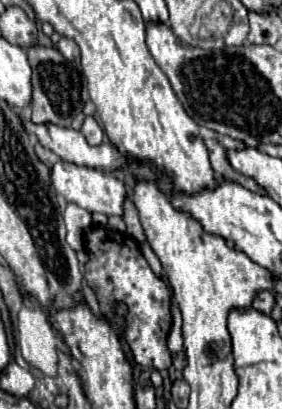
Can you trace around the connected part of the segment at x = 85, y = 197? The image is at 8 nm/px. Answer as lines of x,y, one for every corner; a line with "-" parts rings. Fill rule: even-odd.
56,162
50,170
50,178
54,178
56,194
64,196
66,202
74,202
76,206
88,212
100,212
106,216
112,216
112,214
122,216
122,202
126,198
126,190
124,190
124,184
112,174
106,174
94,168
82,168
68,162

